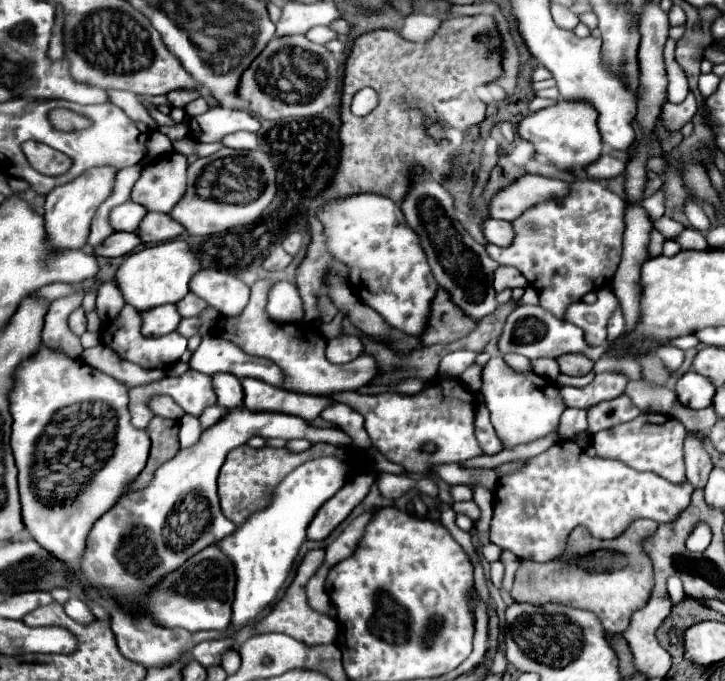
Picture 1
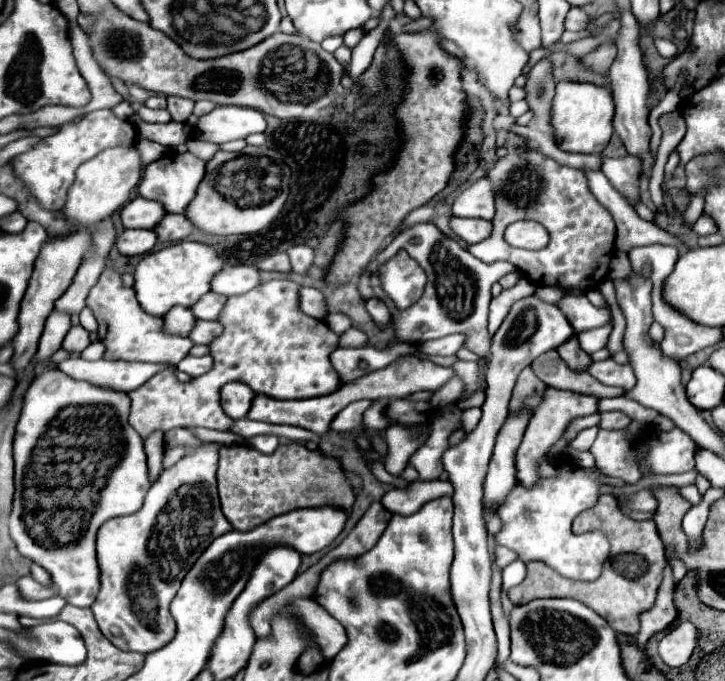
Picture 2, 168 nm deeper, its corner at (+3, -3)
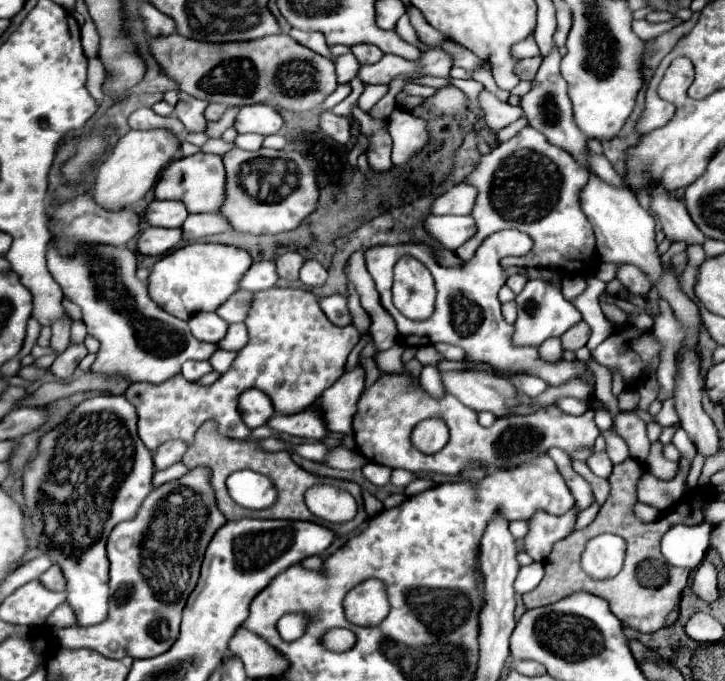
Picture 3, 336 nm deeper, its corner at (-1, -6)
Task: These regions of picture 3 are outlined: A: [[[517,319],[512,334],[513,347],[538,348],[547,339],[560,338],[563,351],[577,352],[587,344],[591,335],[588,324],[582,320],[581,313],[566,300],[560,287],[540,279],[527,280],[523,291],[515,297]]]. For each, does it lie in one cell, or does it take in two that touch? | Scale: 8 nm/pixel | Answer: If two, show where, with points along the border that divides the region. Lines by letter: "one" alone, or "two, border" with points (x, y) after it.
A: two, border (581, 318), (579, 322), (575, 323), (559, 337)

